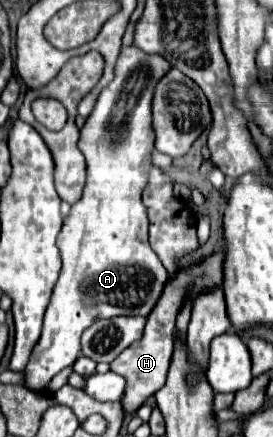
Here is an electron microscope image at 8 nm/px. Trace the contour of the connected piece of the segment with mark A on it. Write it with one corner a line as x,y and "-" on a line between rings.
122,48
114,66
114,80
100,92
92,114
80,130
78,148
86,156
86,184
82,198
72,206
64,226
58,234
58,248
62,250
62,272
54,286
50,306
44,316
42,336
36,342
30,360
24,370
24,386
32,392
46,390
48,382
66,366
72,366
80,356
80,336
96,318
112,316
148,316
162,288
168,280
168,272
150,248
148,242
148,214
142,204
142,190
146,188
152,170
154,130
152,130
152,98
156,84
166,76
172,64
160,54
146,54
140,48

